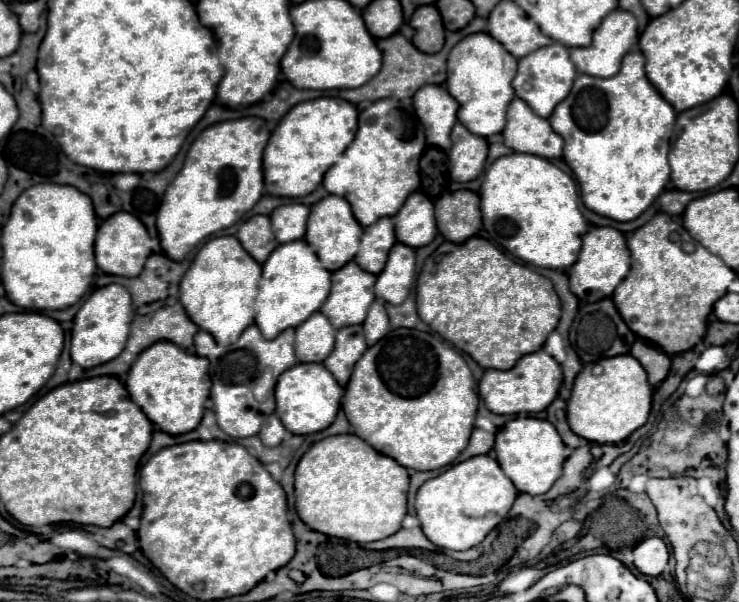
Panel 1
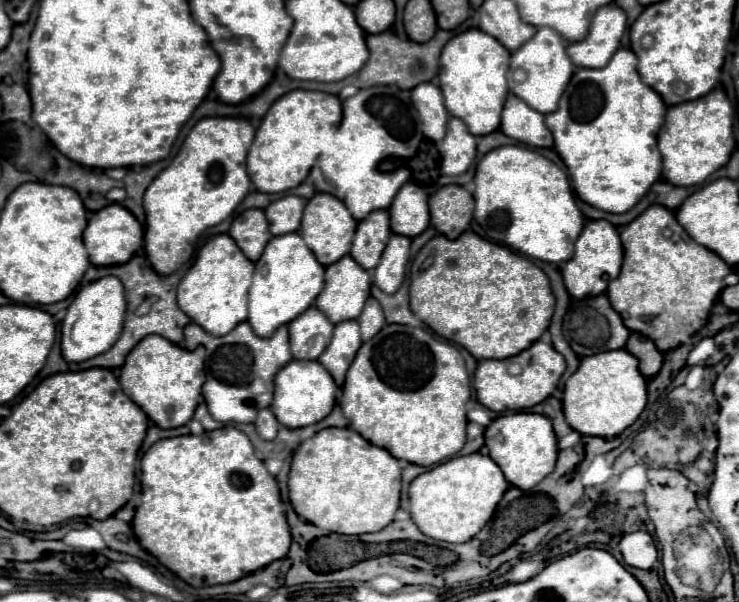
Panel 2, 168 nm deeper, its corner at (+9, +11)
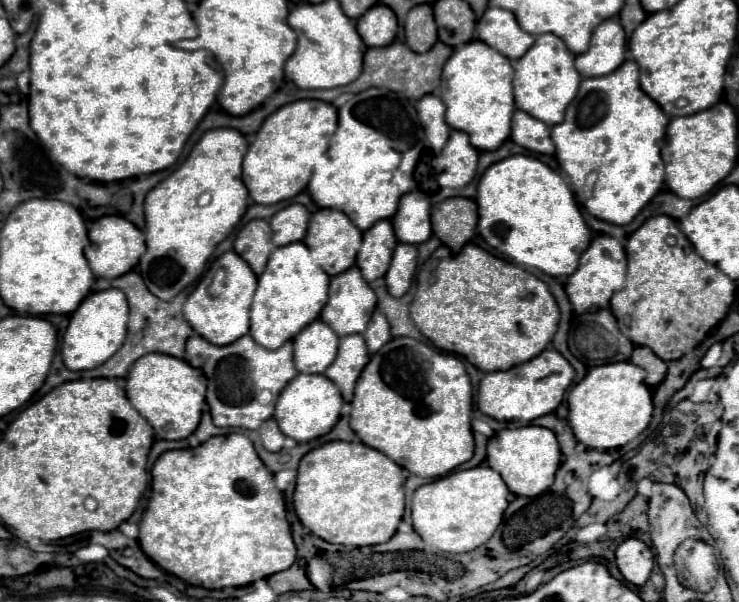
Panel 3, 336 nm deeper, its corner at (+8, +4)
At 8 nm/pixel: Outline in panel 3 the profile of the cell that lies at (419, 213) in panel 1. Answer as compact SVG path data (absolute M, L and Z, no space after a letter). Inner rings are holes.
M412 191L400 199L398 213L392 217L392 227L402 243L420 245L430 239L430 201L426 201L420 193Z

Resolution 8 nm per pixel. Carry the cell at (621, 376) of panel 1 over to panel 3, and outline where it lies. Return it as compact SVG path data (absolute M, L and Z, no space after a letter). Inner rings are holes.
M608 363L594 367L578 385L572 387L572 415L568 413L570 427L588 449L608 451L624 447L638 437L652 421L652 390L644 383L644 369L624 363Z

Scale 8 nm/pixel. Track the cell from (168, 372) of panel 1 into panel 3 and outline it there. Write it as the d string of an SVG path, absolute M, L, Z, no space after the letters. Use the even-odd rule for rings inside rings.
M152 353L152 355L144 355L140 357L126 377L126 395L130 399L130 403L134 405L134 409L146 417L146 421L152 425L156 439L186 439L188 435L192 435L200 423L200 417L203 412L208 409L205 401L207 390L207 379L200 371L194 369L192 365L188 365L184 359L176 359L170 355L160 355L160 353Z

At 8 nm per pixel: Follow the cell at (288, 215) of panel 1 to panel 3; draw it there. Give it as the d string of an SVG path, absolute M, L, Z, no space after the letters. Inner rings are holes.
M292 203L286 209L278 211L270 219L272 243L280 247L280 245L302 241L304 239L304 231L308 229L308 219L310 219L310 213L300 203Z

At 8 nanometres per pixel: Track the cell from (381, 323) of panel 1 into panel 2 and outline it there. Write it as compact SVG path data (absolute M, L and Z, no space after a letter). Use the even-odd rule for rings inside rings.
M369 298L357 320L359 320L361 332L363 332L363 340L371 340L371 336L375 336L385 322L385 316L383 316L379 302L375 298Z

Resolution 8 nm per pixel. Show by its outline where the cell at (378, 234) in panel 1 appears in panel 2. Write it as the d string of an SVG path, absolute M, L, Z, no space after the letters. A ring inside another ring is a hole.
M387 210L371 212L371 216L367 216L367 220L361 220L357 224L355 240L353 240L353 246L349 252L351 258L367 270L375 268L379 264L383 248L387 246L389 236L391 236L389 212Z

